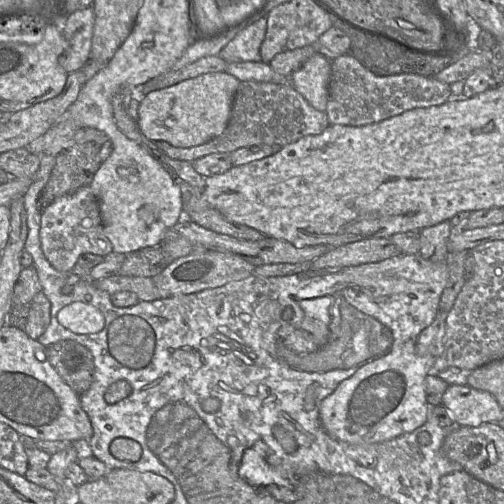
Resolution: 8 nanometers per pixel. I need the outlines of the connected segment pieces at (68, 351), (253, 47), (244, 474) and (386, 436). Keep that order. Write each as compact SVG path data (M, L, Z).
M62 340L45 347L48 349L49 362L67 385L79 395L90 388L94 359L86 346L74 340Z
M267 15L251 23L220 51L218 56L227 63L260 62L260 47L267 31Z
M261 440L256 441L243 453L238 469L239 477L254 487L281 485L282 470L271 467L266 460L267 455L267 445Z
M416 340L393 348L386 356L358 369L322 400L322 427L333 438L351 444L379 443L414 431L428 419L425 378L435 363L435 357L417 353Z

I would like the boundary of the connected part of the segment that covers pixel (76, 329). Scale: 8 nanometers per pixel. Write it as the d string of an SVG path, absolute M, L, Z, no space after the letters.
M74 302L58 312L57 320L60 325L75 334L92 334L103 329L105 318L95 306Z

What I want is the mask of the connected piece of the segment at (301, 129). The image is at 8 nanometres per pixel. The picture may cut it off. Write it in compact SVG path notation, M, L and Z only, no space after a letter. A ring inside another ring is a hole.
M243 81L234 100L230 120L225 131L210 141L189 148L172 146L165 141L156 141L156 146L167 156L176 160L192 162L213 153L230 153L243 147L266 144L284 147L298 139L321 134L330 125L326 111L319 111L289 84Z

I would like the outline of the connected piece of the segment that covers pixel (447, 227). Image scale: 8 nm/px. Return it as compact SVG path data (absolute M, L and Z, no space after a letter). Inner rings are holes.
M449 221L422 229L419 254L431 262L446 261L447 243L451 233L452 226Z

